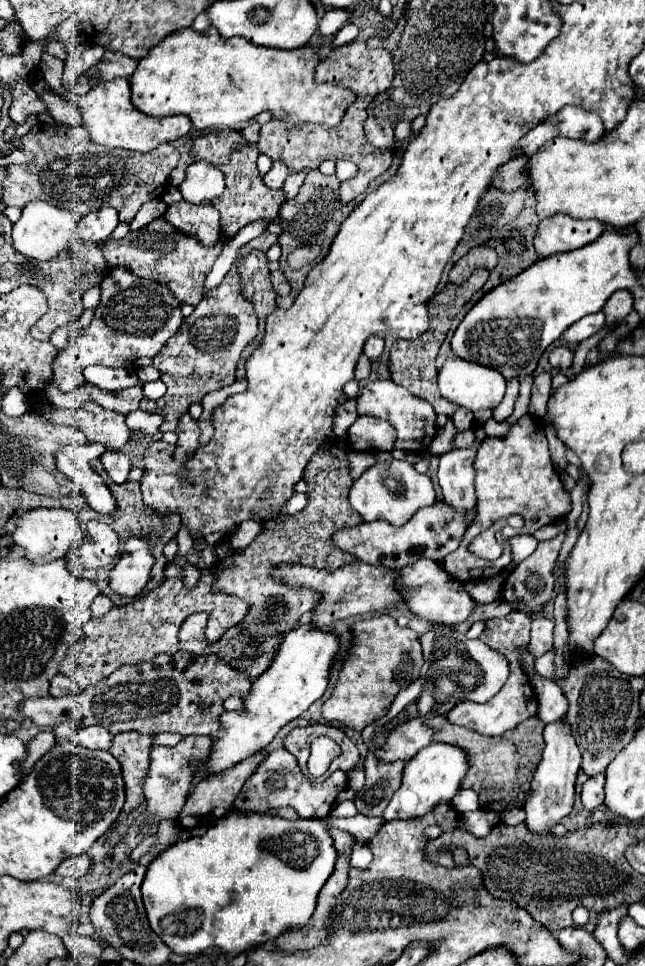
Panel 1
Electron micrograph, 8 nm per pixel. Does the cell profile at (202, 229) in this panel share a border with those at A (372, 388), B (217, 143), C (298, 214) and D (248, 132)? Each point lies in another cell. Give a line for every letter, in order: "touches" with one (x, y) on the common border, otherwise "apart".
A: apart
B: touches (219, 217)
C: apart
D: apart

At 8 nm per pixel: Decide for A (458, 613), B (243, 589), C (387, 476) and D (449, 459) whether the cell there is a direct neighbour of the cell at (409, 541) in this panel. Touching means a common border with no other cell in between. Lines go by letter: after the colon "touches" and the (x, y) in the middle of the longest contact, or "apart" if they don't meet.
A: touches (419, 558)
B: touches (338, 546)
C: touches (405, 522)
D: touches (454, 507)

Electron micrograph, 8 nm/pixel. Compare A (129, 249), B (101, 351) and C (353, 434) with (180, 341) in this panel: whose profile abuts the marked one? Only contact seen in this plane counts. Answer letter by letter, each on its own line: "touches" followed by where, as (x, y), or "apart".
A: touches (202, 298)
B: touches (166, 341)
C: apart

